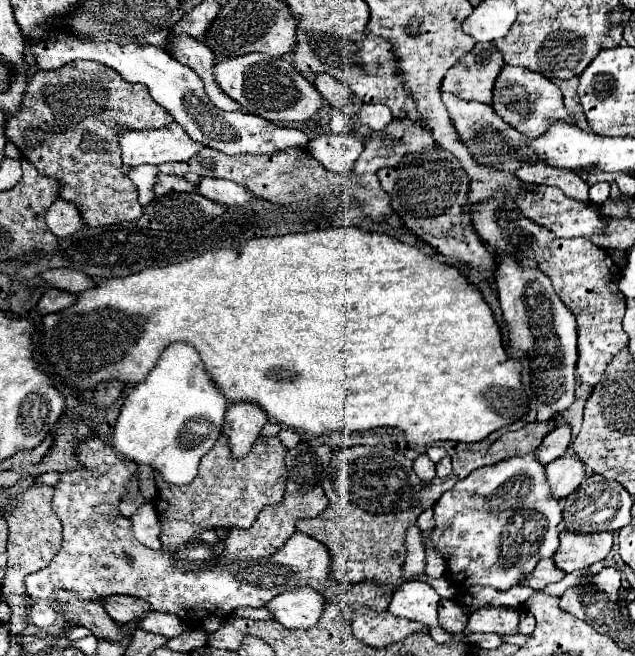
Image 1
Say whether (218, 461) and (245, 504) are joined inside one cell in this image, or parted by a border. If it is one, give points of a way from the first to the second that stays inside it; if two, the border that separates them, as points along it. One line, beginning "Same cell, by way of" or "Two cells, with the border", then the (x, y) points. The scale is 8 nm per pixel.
Same cell, by way of (236, 474), (245, 477), (251, 489)

